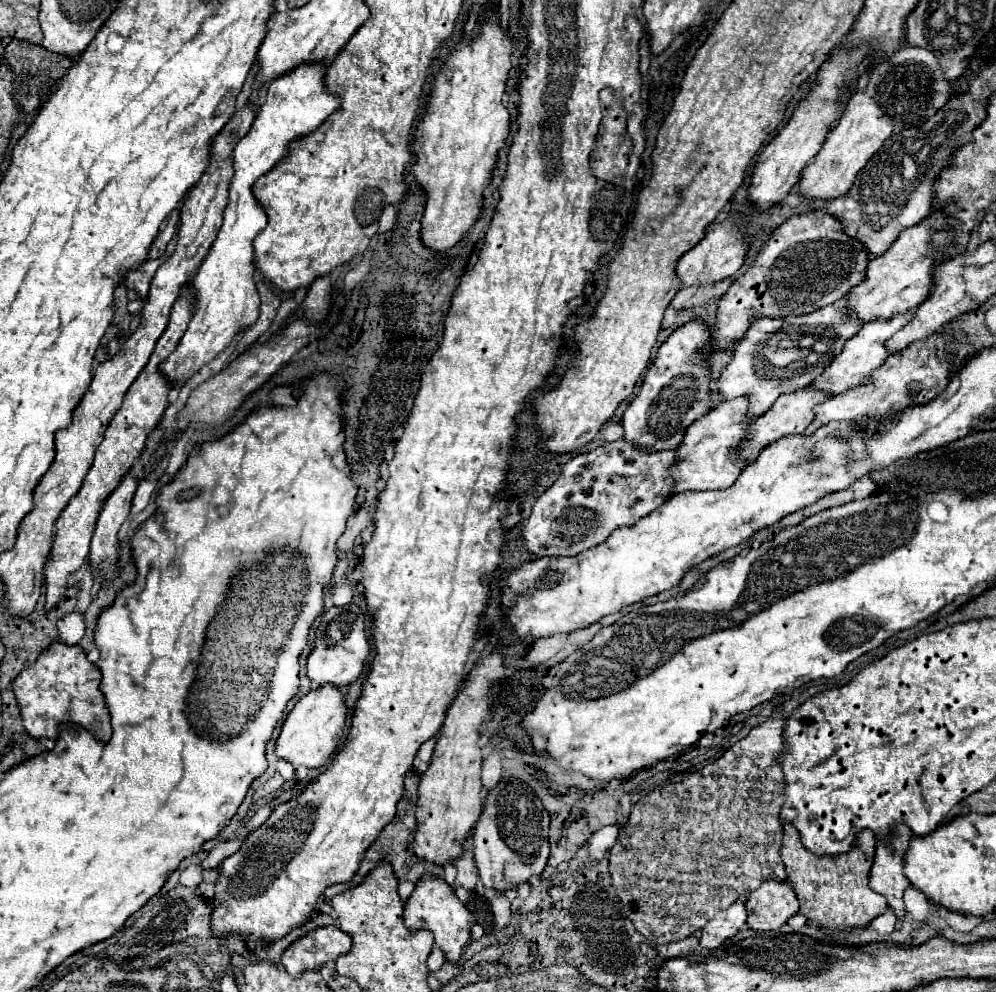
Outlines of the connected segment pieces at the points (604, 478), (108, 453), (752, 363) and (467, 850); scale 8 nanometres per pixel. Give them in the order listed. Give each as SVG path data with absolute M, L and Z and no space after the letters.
M624 438L602 444L590 452L576 454L562 466L558 480L536 500L522 532L526 548L536 556L576 556L582 550L602 544L604 538L608 538L616 528L634 526L640 518L660 508L666 502L668 494L674 490L676 486L676 480L672 476L674 464L676 464L676 450L644 450L640 446L626 442Z
M186 288L182 292L182 296L176 300L172 314L170 314L168 328L158 338L156 348L154 348L148 364L142 368L142 372L138 374L138 378L134 380L134 384L126 392L120 410L110 420L106 434L104 434L104 440L96 450L94 462L92 462L88 474L84 476L80 492L70 500L70 504L66 506L66 510L60 514L60 518L56 522L56 536L54 536L52 552L48 556L46 570L44 570L44 574L46 574L46 606L44 608L46 610L54 608L66 596L68 576L72 572L76 572L82 564L88 562L90 538L94 534L94 526L96 526L96 520L98 520L98 514L102 510L104 500L118 486L120 478L132 468L134 458L144 452L144 444L146 444L150 430L156 428L158 420L162 418L162 414L168 406L168 392L170 390L168 390L168 386L164 386L164 378L160 378L160 374L156 374L156 366L160 366L160 362L164 358L168 358L168 354L172 354L180 334L184 334L184 330L188 326L188 306L190 304L192 304L192 290Z
M844 296L838 302L812 314L792 316L788 320L784 318L754 320L744 338L736 344L732 360L718 378L716 388L724 394L726 400L736 396L748 396L752 418L762 416L780 394L808 388L824 372L824 368L832 364L836 354L840 354L842 344L850 340L864 324L858 318L852 318L846 312L846 306L848 298Z
M466 836L466 840L464 840L464 854L454 862L456 868L458 868L458 876L456 876L454 888L462 886L466 890L476 890L476 886L478 886L478 870L474 866L472 852L474 852L472 840L470 840L470 836Z

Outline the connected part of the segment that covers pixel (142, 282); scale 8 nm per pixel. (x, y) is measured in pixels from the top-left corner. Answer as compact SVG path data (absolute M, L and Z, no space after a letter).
M175 234L169 242L162 258L158 258L158 260L148 260L148 262L140 264L140 268L138 268L138 270L130 270L130 272L126 274L126 286L128 286L128 288L132 288L132 290L136 290L136 292L140 294L140 298L142 298L142 300L144 300L144 298L146 298L146 294L148 294L148 286L150 286L150 282L152 282L152 278L154 278L154 274L156 274L156 270L158 270L158 268L160 268L160 266L162 266L162 264L174 253L176 241L177 236Z

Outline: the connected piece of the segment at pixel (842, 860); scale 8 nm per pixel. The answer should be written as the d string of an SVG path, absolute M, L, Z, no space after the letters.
M784 822L784 846L782 846L782 862L788 872L788 880L800 902L800 914L808 920L818 922L818 926L828 932L838 930L840 936L846 936L846 928L858 928L870 924L876 916L880 916L888 904L884 898L868 886L868 872L872 866L876 848L876 838L872 830L860 830L854 848L838 856L818 856L810 852L792 822Z

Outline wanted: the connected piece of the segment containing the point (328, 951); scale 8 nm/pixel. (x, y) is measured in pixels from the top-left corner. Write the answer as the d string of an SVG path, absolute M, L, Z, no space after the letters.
M320 926L300 940L292 942L284 954L282 964L288 974L300 976L304 970L320 968L322 964L336 960L352 948L352 938L338 926Z

